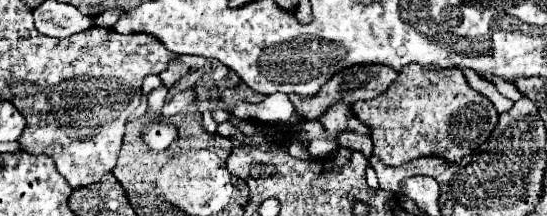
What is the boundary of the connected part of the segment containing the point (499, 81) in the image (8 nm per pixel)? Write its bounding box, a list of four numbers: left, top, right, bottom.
[491,78,521,100]

